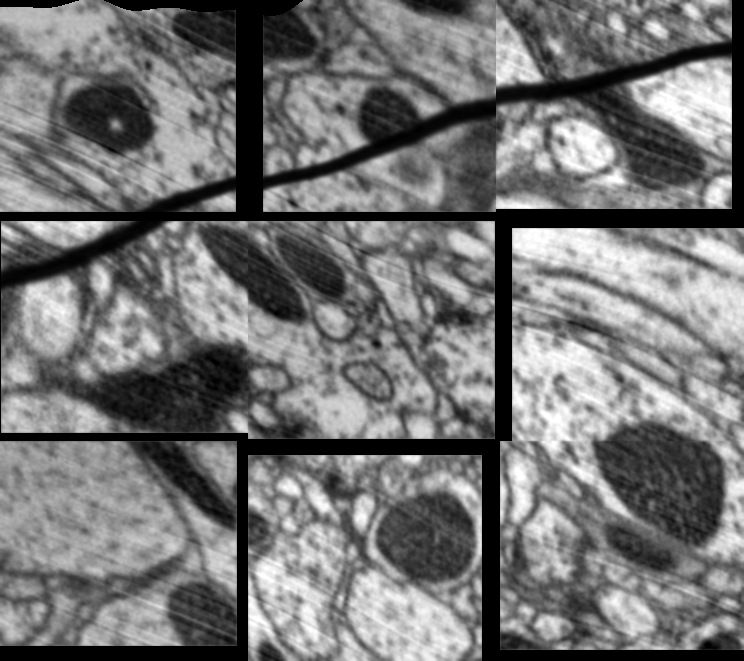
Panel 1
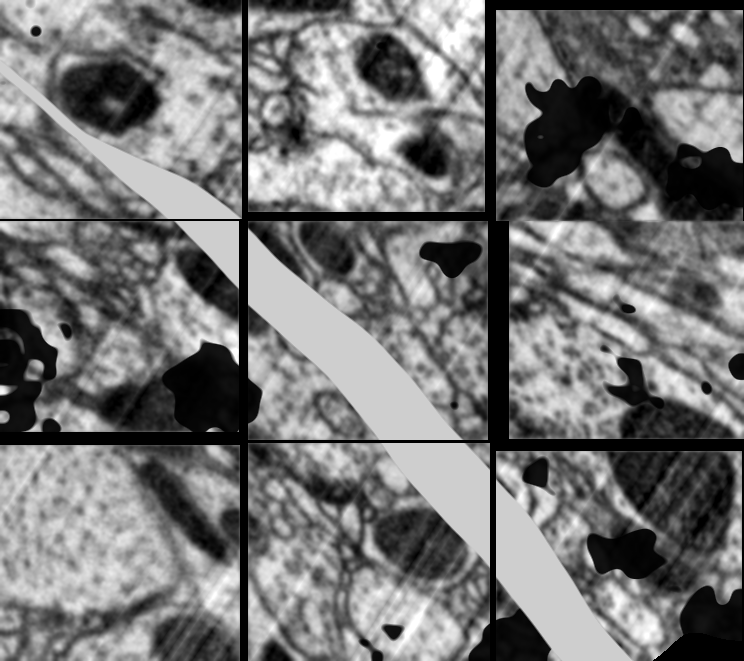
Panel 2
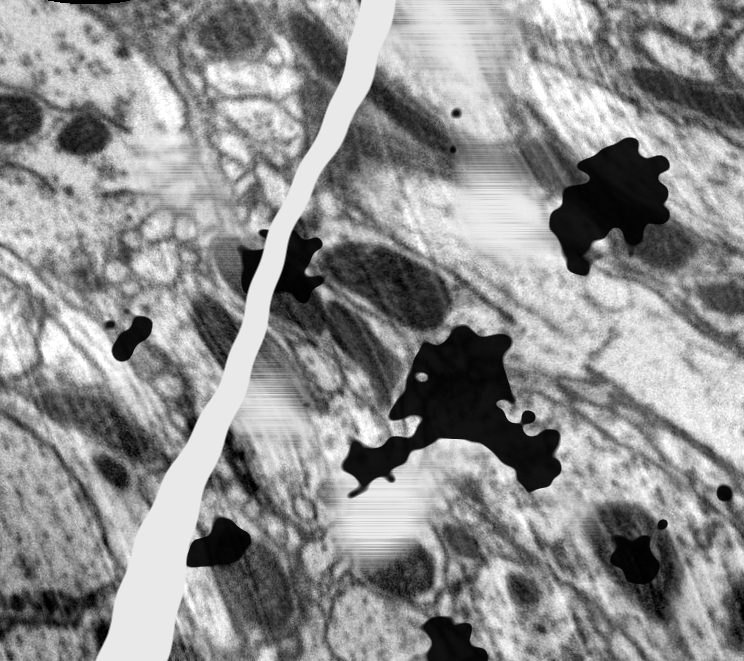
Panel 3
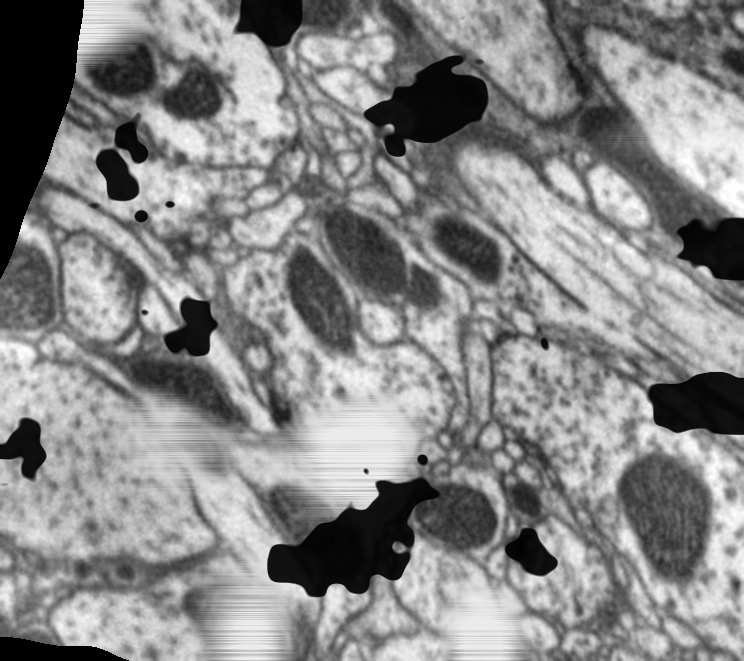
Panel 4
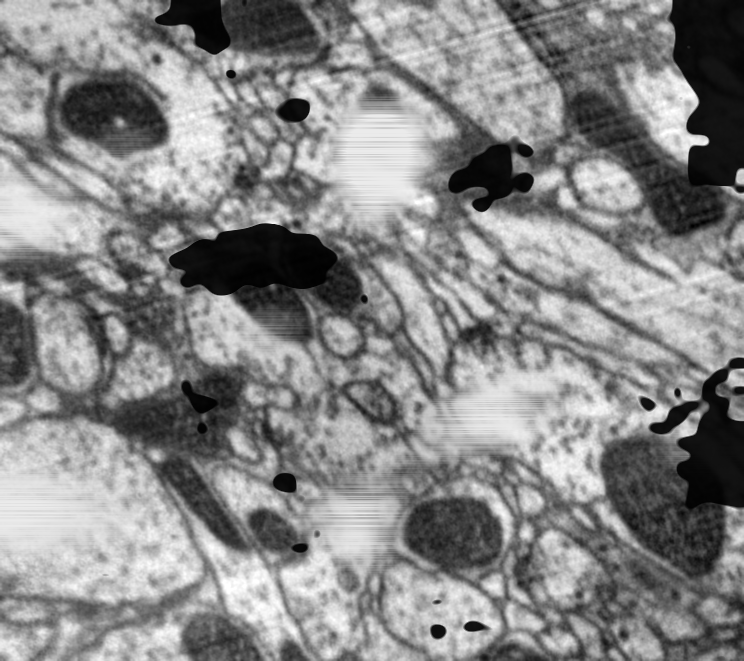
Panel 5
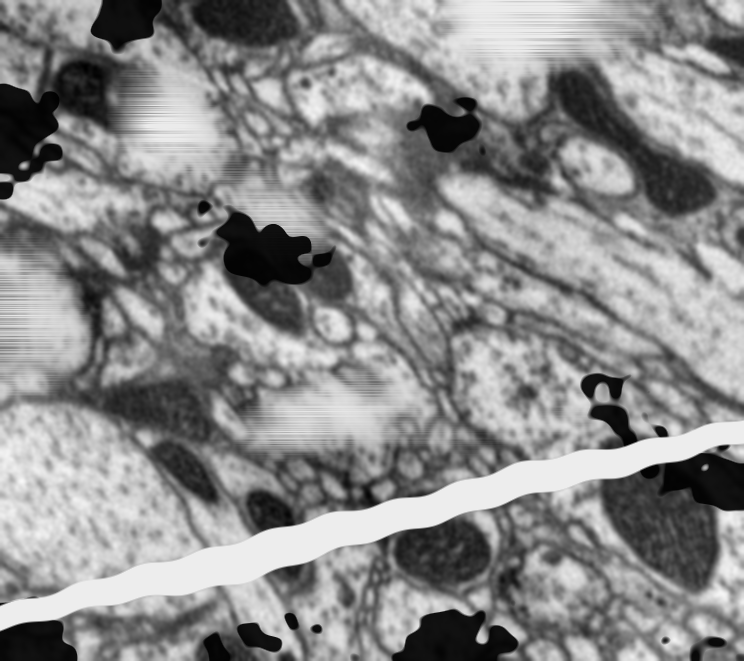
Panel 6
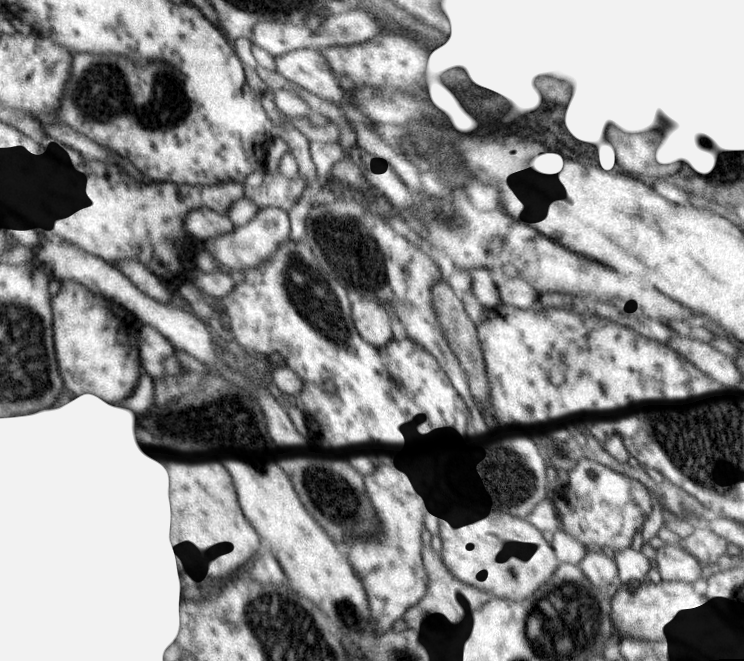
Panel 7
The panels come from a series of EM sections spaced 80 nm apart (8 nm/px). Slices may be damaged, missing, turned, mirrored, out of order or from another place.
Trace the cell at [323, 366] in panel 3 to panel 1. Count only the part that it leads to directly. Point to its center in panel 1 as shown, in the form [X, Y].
[335, 320]

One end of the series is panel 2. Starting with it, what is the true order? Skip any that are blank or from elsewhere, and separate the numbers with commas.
2, 1, 5, 6, 7, 4, 3

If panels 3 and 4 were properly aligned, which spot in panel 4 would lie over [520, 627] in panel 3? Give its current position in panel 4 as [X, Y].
[559, 584]

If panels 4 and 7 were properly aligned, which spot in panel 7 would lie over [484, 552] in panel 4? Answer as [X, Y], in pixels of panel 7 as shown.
[528, 511]

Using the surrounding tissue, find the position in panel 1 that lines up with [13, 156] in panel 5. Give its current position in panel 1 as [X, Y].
[14, 153]

